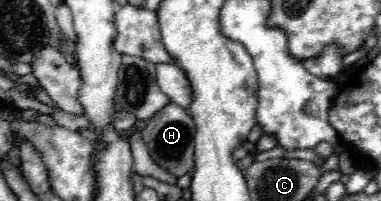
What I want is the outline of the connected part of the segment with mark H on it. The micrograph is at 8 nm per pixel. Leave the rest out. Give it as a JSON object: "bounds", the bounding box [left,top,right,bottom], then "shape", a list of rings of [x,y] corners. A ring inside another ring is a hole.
{"bounds":[142,103,194,177],"shape":[[[168,103],[166,109],[160,109],[144,127],[142,131],[144,135],[144,141],[148,145],[148,151],[152,155],[152,159],[156,161],[156,165],[160,165],[162,169],[166,169],[168,173],[180,177],[184,173],[190,173],[192,167],[194,167],[194,161],[192,161],[192,155],[194,155],[194,121],[192,117],[188,115],[186,109],[174,105],[174,103]]]}

